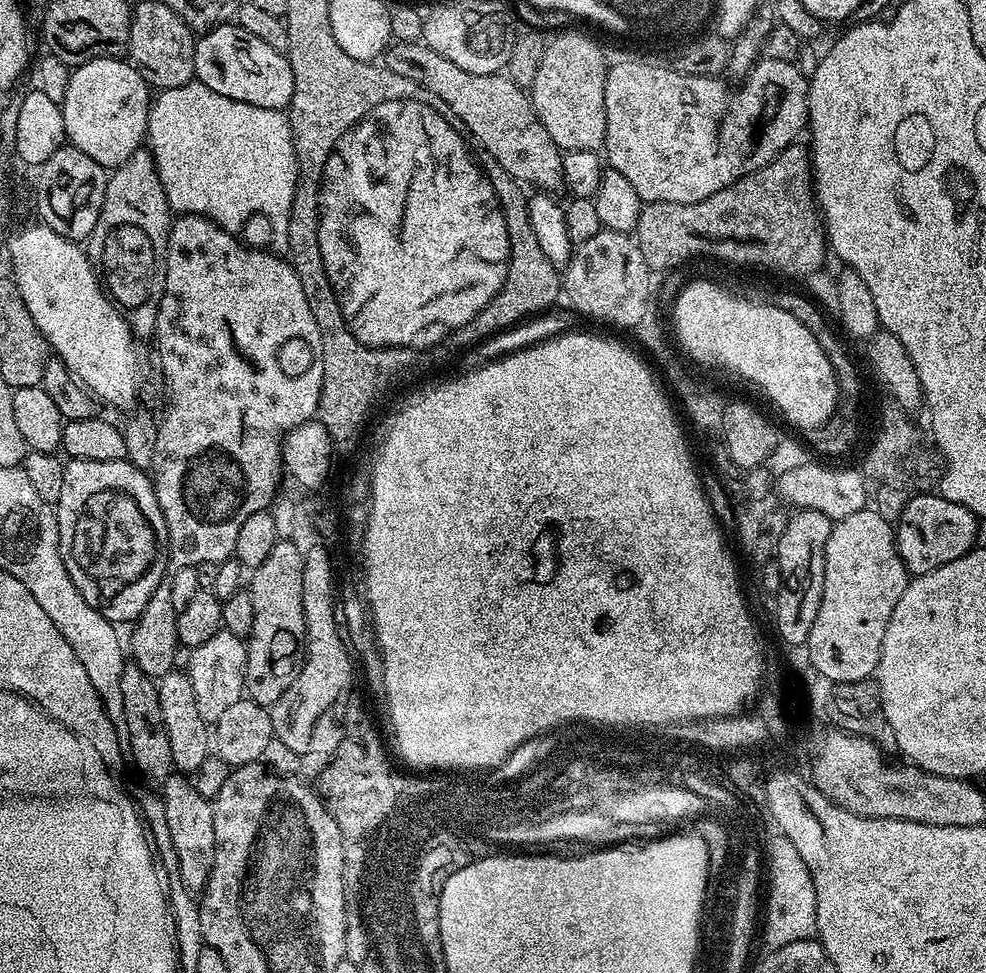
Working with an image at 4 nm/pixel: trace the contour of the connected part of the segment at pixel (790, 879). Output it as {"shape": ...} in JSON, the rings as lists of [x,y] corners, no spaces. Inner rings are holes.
{"shape":[[[777,835],[766,844],[766,876],[768,872],[768,905],[762,908],[762,932],[769,949],[790,946],[790,942],[802,942],[816,936],[816,895],[810,870],[802,862],[794,842]]]}

